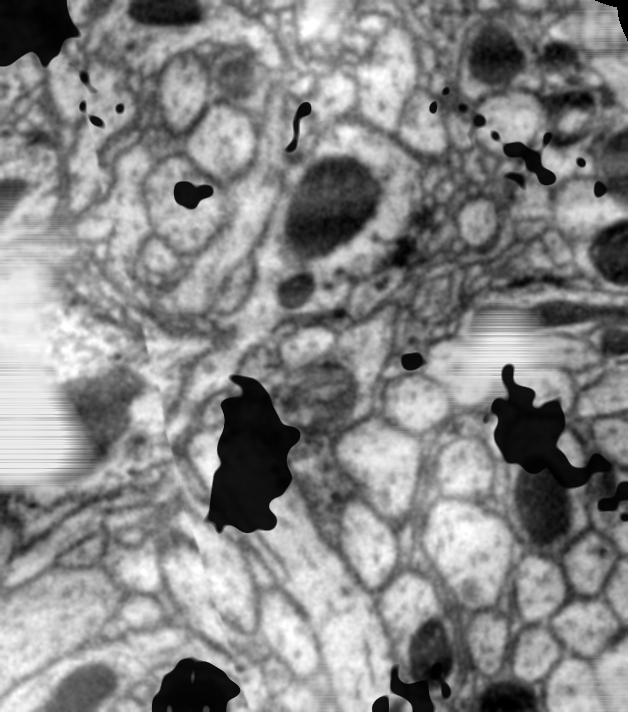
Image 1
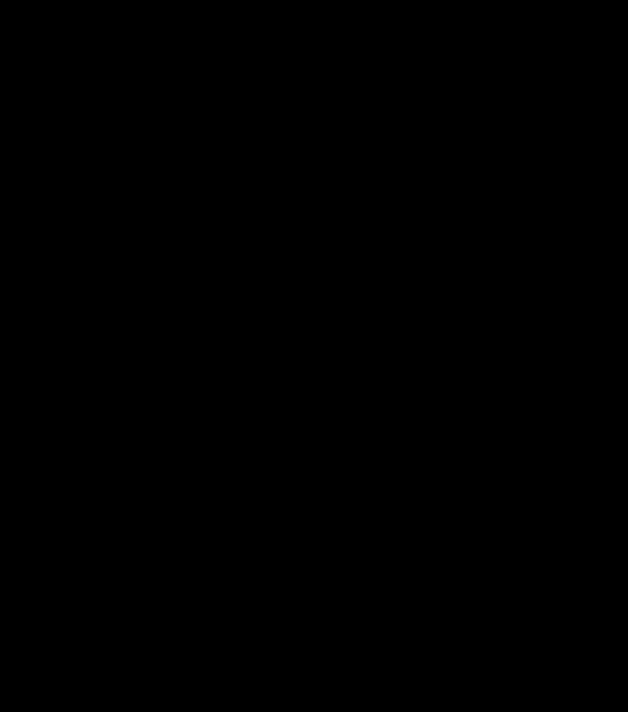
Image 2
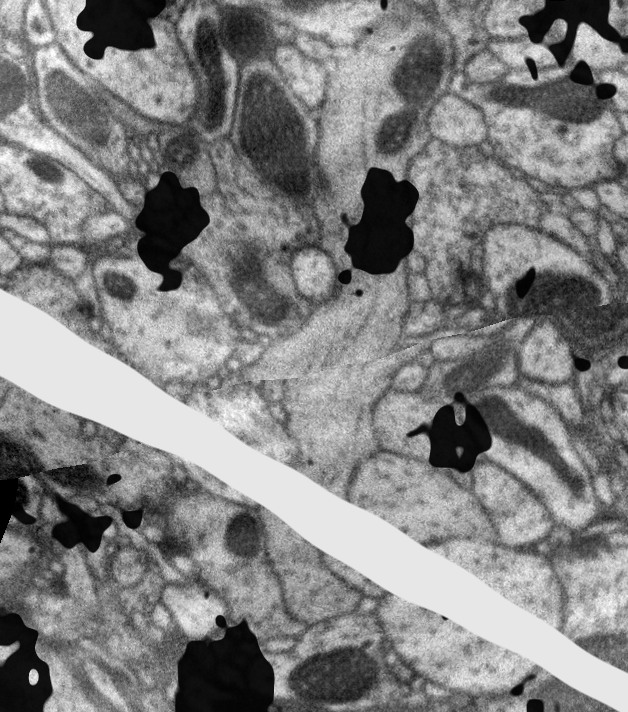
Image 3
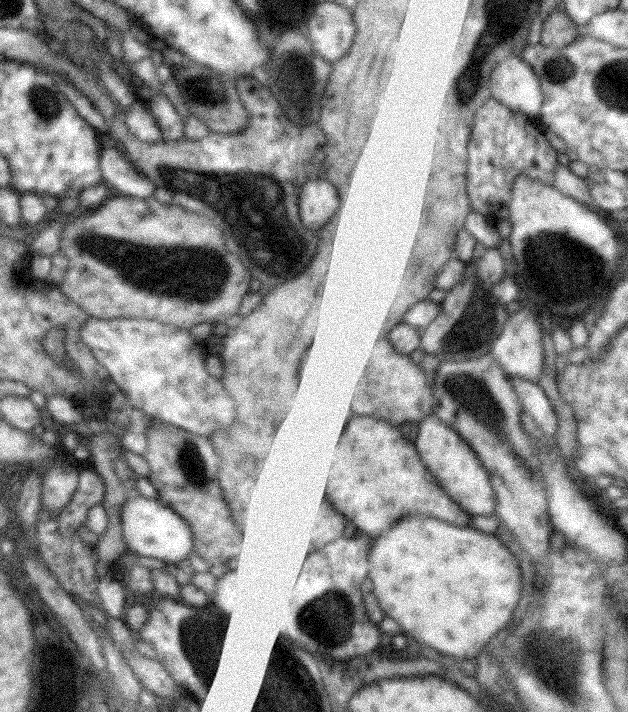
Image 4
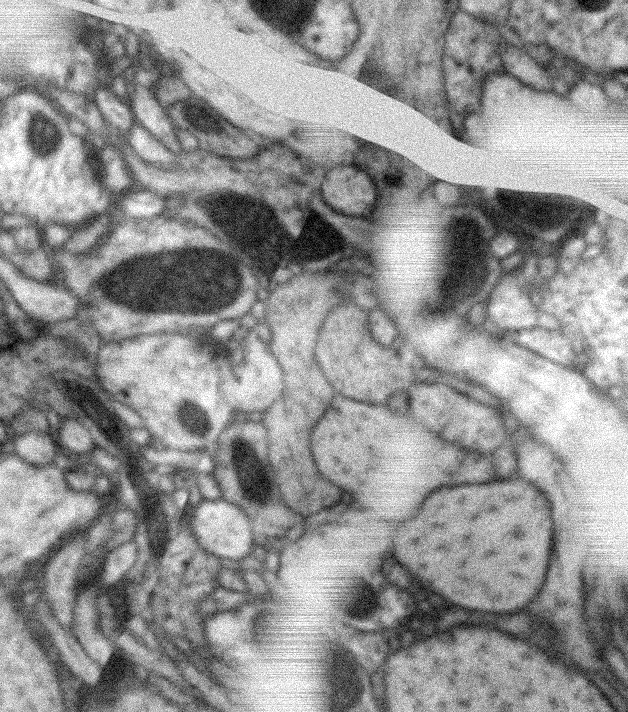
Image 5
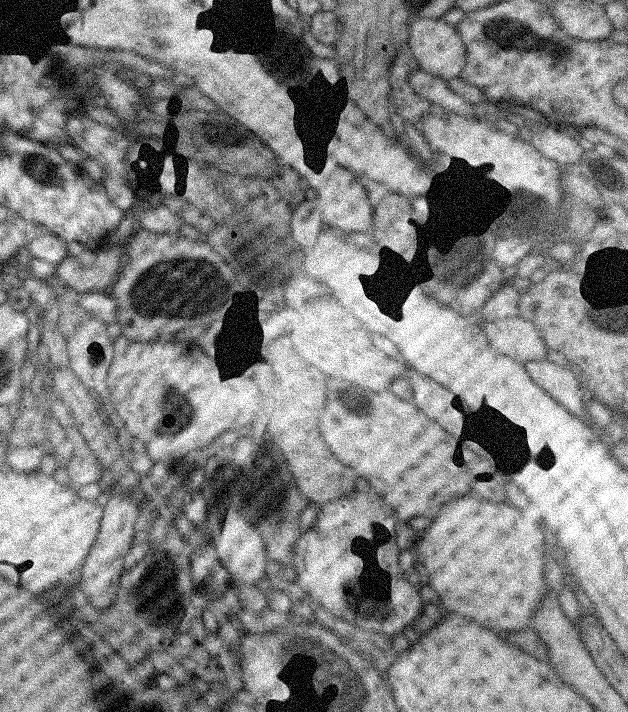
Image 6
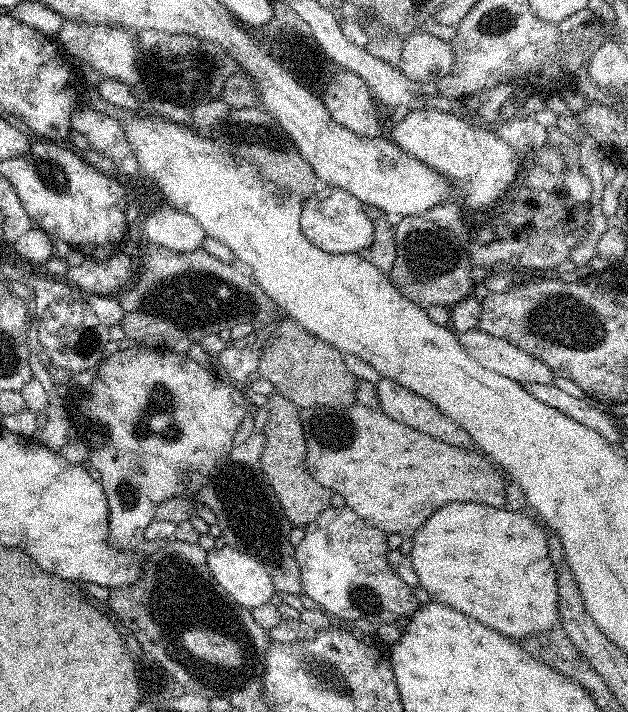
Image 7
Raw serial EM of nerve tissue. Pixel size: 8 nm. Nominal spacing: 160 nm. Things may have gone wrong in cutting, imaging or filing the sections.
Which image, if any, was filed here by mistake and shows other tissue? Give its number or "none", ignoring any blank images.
1

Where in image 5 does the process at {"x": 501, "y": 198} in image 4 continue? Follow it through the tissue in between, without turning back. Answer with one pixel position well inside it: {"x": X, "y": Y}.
{"x": 470, "y": 53}

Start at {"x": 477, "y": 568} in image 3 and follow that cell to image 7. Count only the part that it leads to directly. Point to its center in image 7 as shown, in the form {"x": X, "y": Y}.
{"x": 487, "y": 562}

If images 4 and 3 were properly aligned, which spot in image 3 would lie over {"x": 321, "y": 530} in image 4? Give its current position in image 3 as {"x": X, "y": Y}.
{"x": 330, "y": 594}

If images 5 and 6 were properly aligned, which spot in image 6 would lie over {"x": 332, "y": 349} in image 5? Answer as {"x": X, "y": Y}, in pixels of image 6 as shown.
{"x": 320, "y": 341}

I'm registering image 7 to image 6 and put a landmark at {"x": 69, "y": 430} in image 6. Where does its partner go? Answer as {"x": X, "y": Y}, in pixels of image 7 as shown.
{"x": 61, "y": 408}

